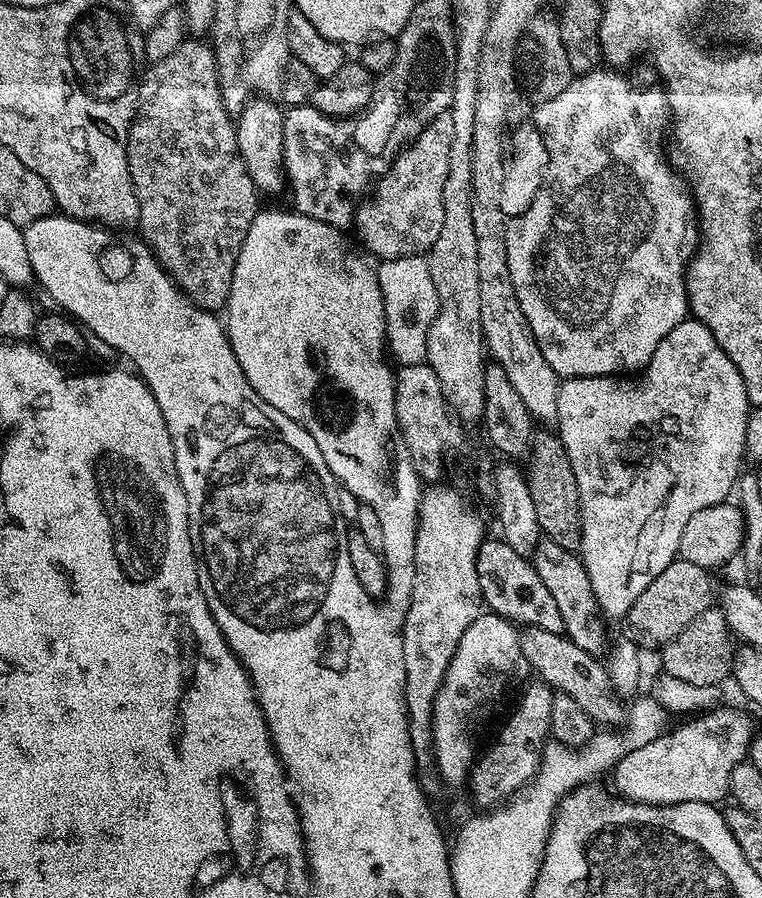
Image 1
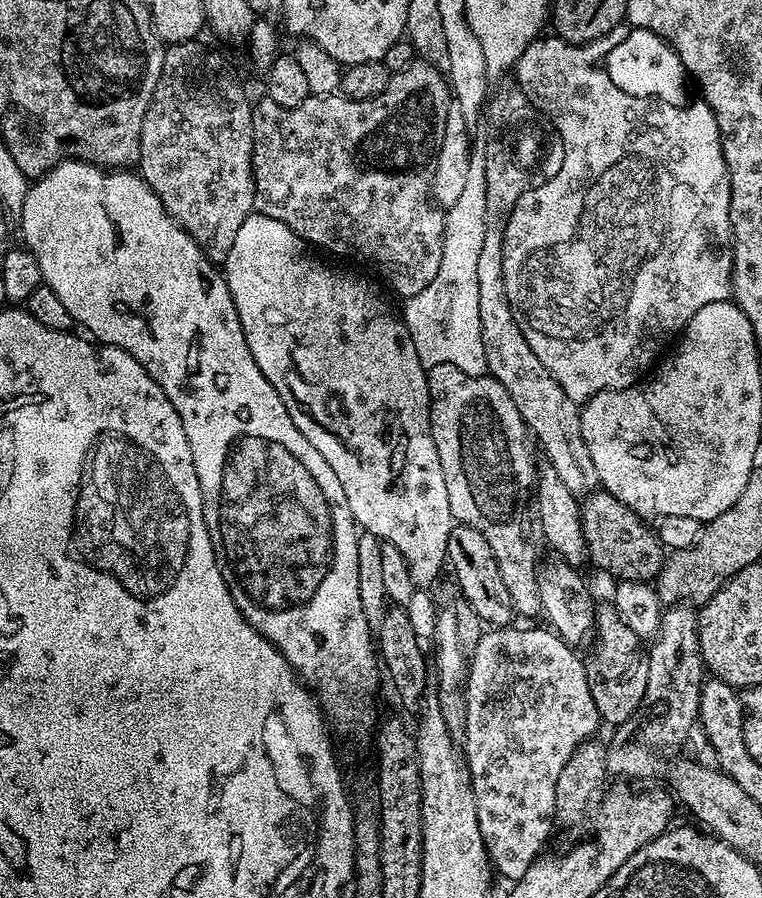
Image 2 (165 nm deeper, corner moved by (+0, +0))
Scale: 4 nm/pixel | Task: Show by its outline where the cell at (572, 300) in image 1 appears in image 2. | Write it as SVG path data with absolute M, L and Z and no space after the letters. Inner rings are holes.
M555 34L546 36L533 40L516 60L514 83L526 94L529 102L546 117L547 123L551 127L552 124L556 127L554 132L558 137L559 147L564 147L564 157L561 158L560 169L556 173L553 171L543 182L525 188L515 204L511 205L508 220L504 224L502 274L506 282L506 298L510 302L514 322L518 330L522 330L530 350L534 350L536 357L547 366L549 374L556 379L558 386L562 386L562 390L566 390L572 401L583 402L599 392L612 392L615 388L631 388L641 379L640 371L643 368L653 367L654 361L661 355L660 347L668 339L671 341L673 337L683 332L690 318L694 318L694 314L698 314L702 306L710 306L710 302L729 299L732 290L730 184L728 167L724 162L724 147L720 145L716 116L708 104L689 102L679 108L666 105L656 99L632 97L612 86L603 67L595 68L592 65L592 56L588 53L587 47L567 44Z

